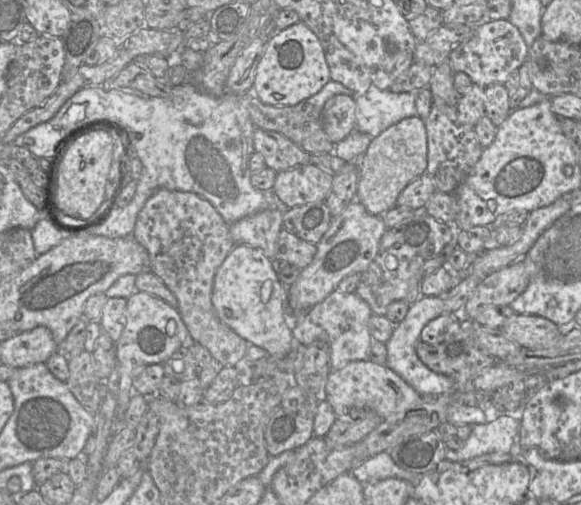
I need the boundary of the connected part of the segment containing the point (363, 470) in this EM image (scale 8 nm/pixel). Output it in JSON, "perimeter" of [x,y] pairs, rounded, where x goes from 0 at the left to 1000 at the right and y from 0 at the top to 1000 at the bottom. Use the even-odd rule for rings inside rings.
{"perimeter":[[[657,893],[637,905],[625,917],[608,925],[601,935],[623,958],[668,947],[694,949],[714,958],[719,945],[726,941],[687,925],[668,893]]]}

